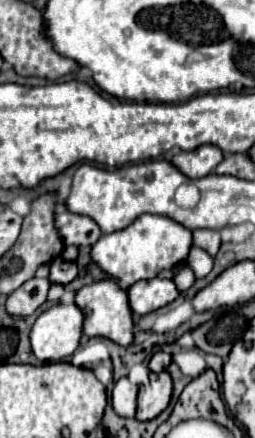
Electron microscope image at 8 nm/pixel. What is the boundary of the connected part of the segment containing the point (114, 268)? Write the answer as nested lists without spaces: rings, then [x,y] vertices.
[[[141,215],[133,225],[111,235],[103,235],[91,251],[91,259],[111,275],[119,287],[129,289],[135,281],[153,279],[163,269],[173,269],[187,259],[191,247],[191,231],[177,221],[161,215]]]

